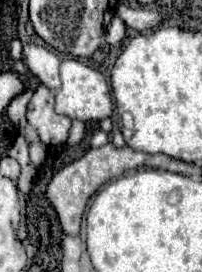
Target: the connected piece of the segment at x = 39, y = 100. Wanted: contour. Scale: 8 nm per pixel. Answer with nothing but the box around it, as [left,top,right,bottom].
[27,86,71,146]

